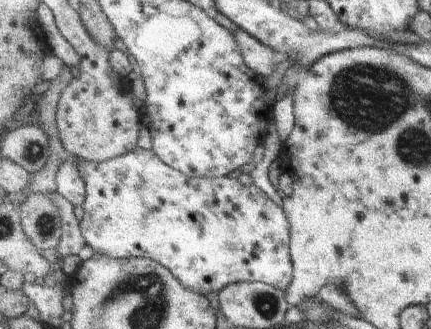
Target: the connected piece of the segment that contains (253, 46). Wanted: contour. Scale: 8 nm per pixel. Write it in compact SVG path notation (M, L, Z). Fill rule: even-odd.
M241 26L235 27L234 36L240 45L241 53L248 66L265 79L275 73L275 65L279 61L278 53L247 33Z

